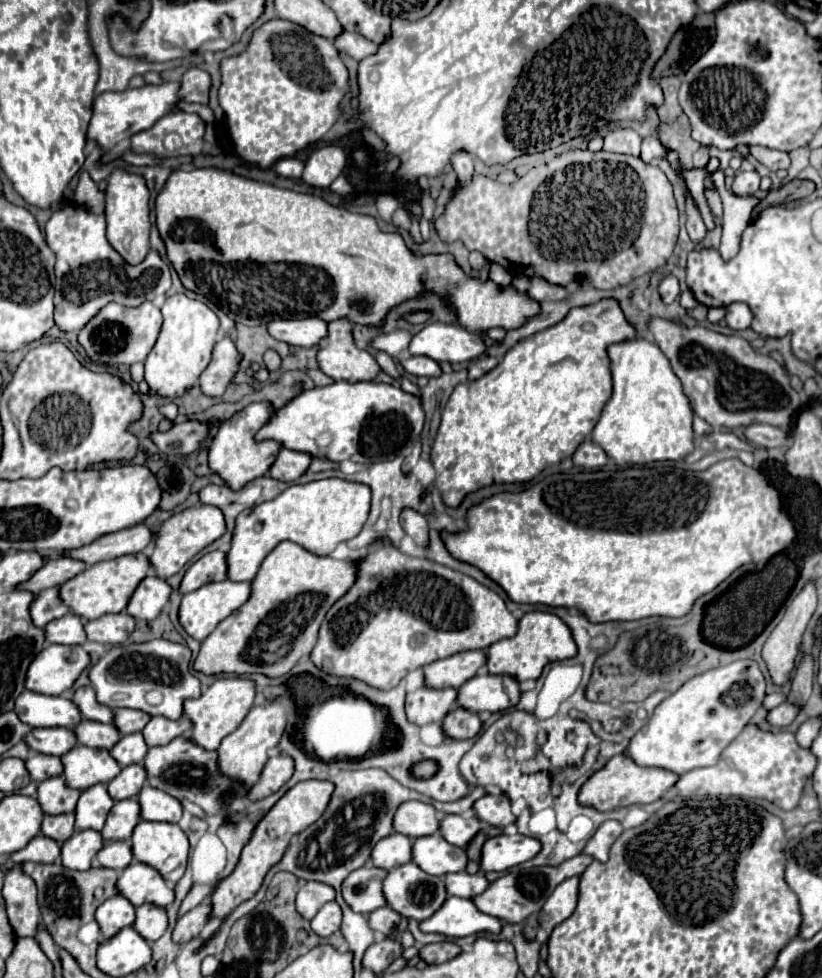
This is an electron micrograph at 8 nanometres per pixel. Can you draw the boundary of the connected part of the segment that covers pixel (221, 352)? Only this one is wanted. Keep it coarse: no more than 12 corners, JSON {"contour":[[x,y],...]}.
{"contour":[[230,337],[214,345],[200,387],[220,397],[238,371],[238,351]]}

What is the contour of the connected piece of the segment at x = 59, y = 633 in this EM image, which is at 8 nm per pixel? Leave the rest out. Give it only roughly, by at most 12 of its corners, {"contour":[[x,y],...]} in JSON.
{"contour":[[68,613],[46,625],[46,641],[82,645],[82,617]]}

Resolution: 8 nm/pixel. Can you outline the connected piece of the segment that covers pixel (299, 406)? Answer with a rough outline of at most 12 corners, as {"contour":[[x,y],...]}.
{"contour":[[336,381],[298,393],[256,439],[372,465],[422,435],[416,395]]}

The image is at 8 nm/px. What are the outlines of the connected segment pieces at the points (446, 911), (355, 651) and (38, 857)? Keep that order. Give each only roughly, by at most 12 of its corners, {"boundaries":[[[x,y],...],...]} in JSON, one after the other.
{"boundaries":[[[448,897],[420,923],[424,933],[458,939],[498,935],[502,921],[472,899]],[[384,543],[310,657],[392,689],[516,635],[498,593]],[[38,833],[24,849],[10,855],[14,863],[54,863],[60,845]]]}

